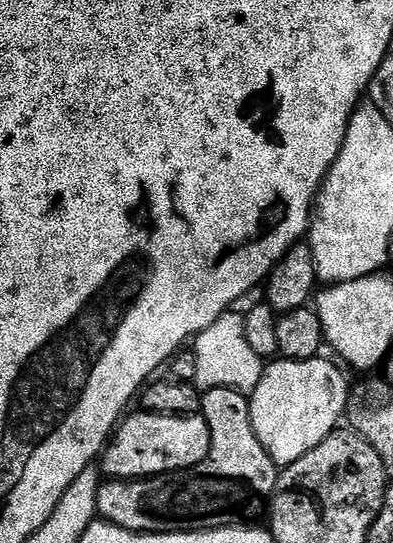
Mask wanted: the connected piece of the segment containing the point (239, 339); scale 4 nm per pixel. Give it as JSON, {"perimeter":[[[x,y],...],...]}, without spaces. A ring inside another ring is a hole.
{"perimeter":[[[240,313],[220,314],[204,332],[196,335],[191,349],[195,356],[195,376],[193,382],[202,391],[215,388],[231,388],[249,396],[260,381],[263,359],[252,350],[245,339],[245,319]]]}

